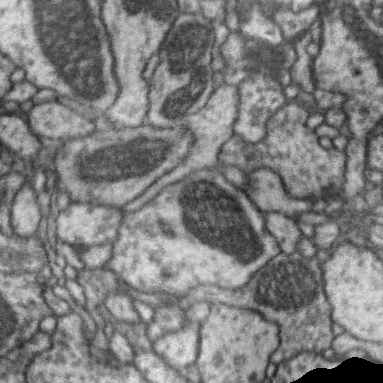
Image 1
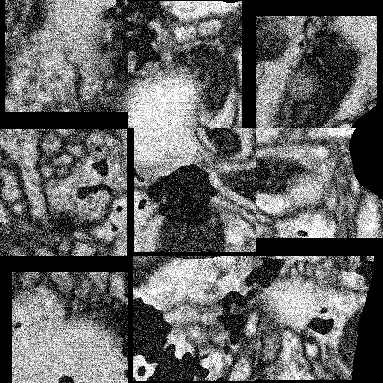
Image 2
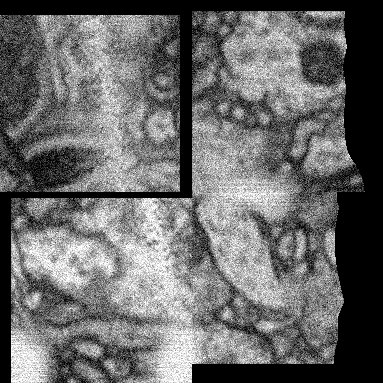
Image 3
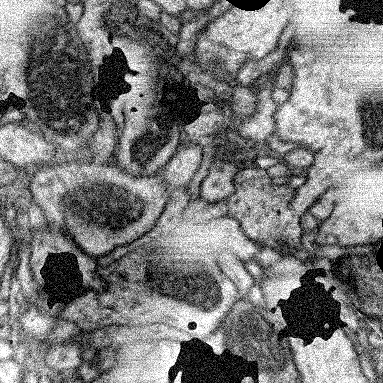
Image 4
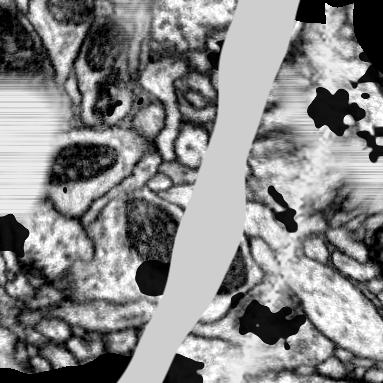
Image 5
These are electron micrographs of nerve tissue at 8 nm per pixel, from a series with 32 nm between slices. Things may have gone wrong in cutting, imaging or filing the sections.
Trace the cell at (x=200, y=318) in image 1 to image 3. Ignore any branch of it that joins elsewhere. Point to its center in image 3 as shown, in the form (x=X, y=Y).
(x=145, y=363)

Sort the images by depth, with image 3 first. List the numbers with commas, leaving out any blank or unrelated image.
3, 5, 4, 2, 1

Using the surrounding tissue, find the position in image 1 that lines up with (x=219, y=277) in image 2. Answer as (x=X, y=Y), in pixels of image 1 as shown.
(x=157, y=261)

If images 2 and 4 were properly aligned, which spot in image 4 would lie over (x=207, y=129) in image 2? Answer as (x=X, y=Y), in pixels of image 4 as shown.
(x=163, y=146)

